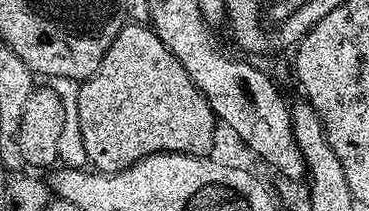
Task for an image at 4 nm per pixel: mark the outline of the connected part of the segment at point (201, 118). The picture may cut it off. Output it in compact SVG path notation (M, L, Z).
M127 24L115 36L103 64L84 82L78 94L79 129L82 132L88 165L102 174L114 174L134 166L152 154L172 152L175 154L208 155L217 138L219 123L211 104L203 92L187 76L183 64L175 60L172 52L159 40L152 28L145 24Z

